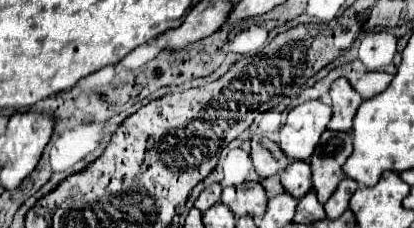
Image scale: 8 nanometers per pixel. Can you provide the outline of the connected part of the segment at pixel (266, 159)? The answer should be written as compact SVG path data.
M252 141L252 151L250 151L250 159L252 159L252 165L258 173L258 177L272 177L276 173L282 173L282 169L288 165L288 161L282 157L282 159L274 159L272 153L268 149L264 149L260 145L260 141Z

